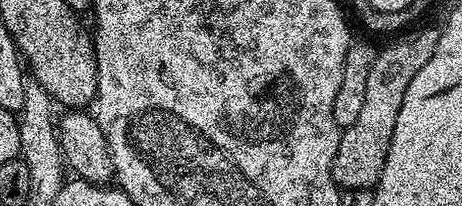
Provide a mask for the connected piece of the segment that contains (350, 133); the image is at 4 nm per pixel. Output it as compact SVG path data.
M427 25L421 28L402 32L394 38L395 43L377 53L375 62L367 75L367 96L362 110L351 127L342 130L340 147L332 163L332 177L342 190L374 188L382 175L386 163L387 151L390 150L391 135L394 134L398 111L402 107L403 95L412 79L419 73L419 68L431 59L441 31L438 26Z

